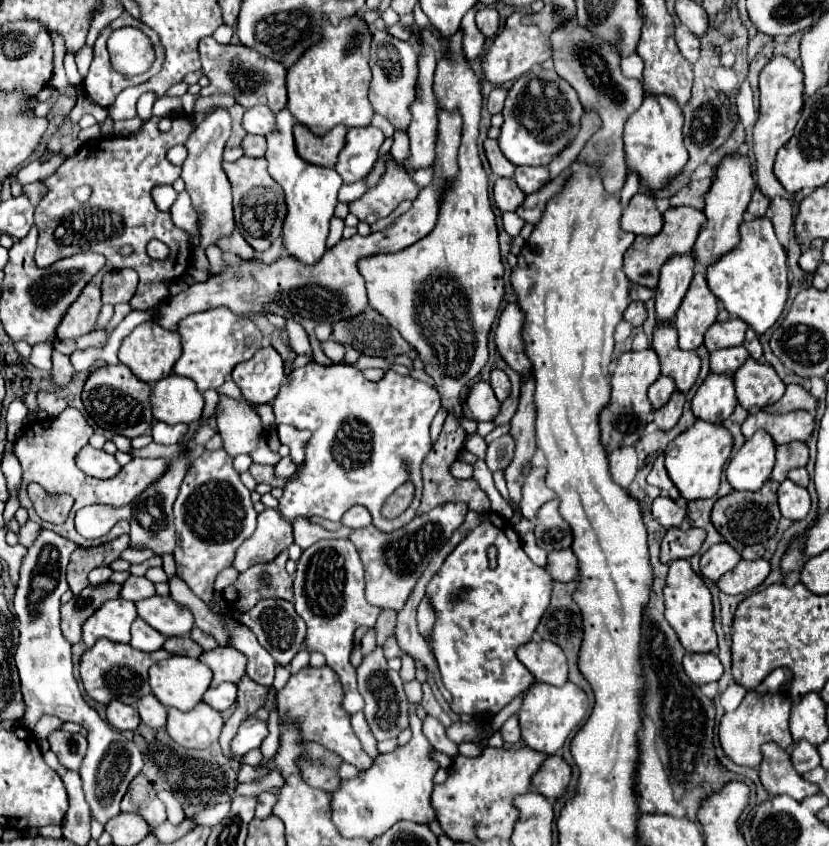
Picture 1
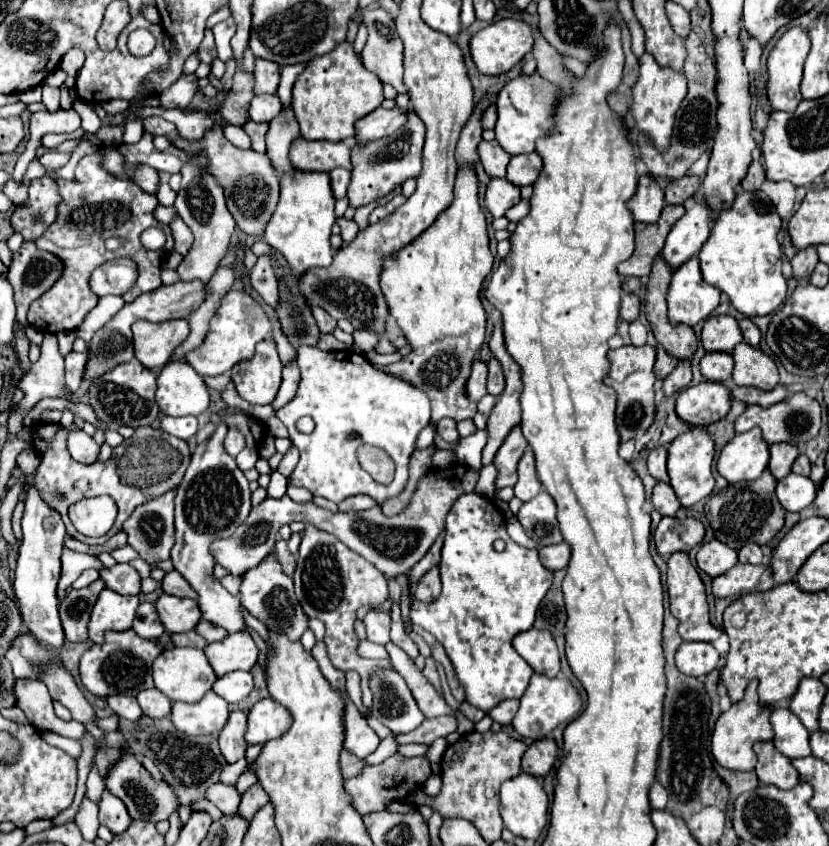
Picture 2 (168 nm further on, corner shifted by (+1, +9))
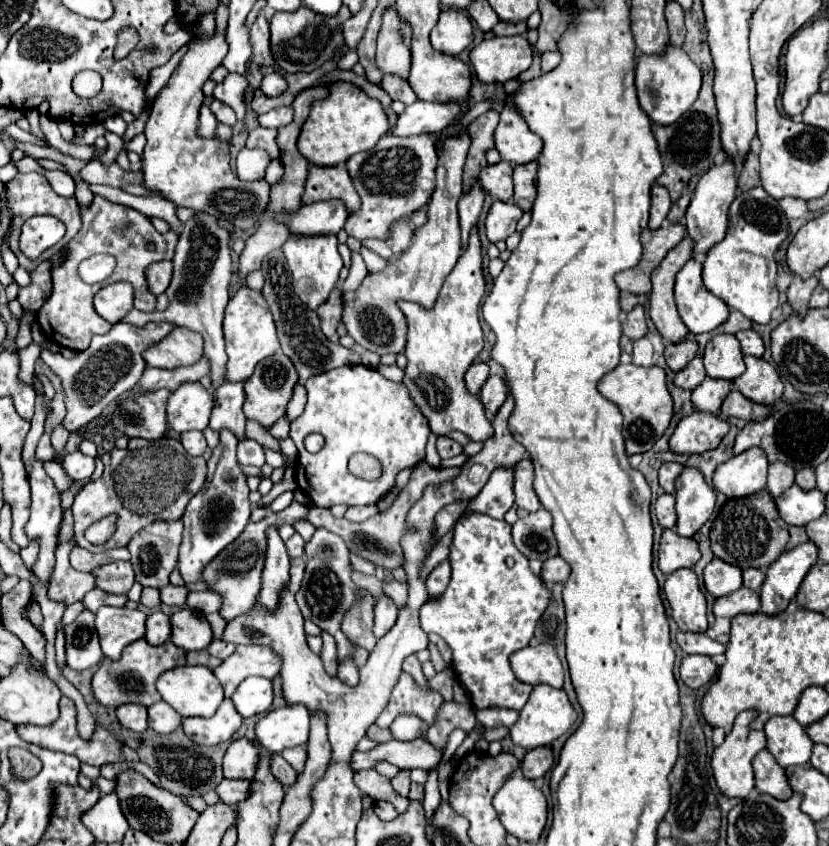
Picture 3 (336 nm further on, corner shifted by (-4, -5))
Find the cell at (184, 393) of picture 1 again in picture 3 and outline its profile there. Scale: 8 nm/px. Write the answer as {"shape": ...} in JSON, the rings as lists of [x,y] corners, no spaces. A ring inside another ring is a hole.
{"shape":[[[199,382],[181,384],[167,402],[167,420],[175,432],[205,430],[209,424],[213,398]]]}

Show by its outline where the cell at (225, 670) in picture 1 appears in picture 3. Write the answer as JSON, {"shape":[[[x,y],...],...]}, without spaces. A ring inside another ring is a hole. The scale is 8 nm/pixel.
{"shape":[[[249,644],[249,646],[237,646],[235,652],[221,662],[219,668],[213,670],[221,686],[225,688],[225,696],[229,698],[235,688],[249,676],[263,676],[263,678],[275,678],[279,674],[279,664],[277,656],[265,646],[259,644]]]}

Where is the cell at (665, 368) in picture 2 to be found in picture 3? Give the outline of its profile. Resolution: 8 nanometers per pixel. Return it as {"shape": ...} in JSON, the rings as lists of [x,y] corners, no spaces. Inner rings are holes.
{"shape":[[[687,338],[685,344],[669,344],[665,348],[665,360],[667,360],[667,366],[673,370],[673,372],[681,372],[689,360],[693,360],[697,356],[697,342]]]}

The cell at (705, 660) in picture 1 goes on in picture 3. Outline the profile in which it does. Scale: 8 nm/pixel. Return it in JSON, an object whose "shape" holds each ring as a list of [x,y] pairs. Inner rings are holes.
{"shape":[[[683,656],[681,660],[681,680],[693,690],[709,684],[717,670],[717,664],[709,656]]]}

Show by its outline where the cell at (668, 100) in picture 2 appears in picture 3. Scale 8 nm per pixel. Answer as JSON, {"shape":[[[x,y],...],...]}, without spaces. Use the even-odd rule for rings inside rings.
{"shape":[[[669,46],[663,56],[639,56],[639,64],[635,70],[635,86],[641,110],[649,116],[651,122],[669,126],[681,118],[685,110],[697,100],[701,88],[701,70],[691,62],[691,58],[681,50]]]}

